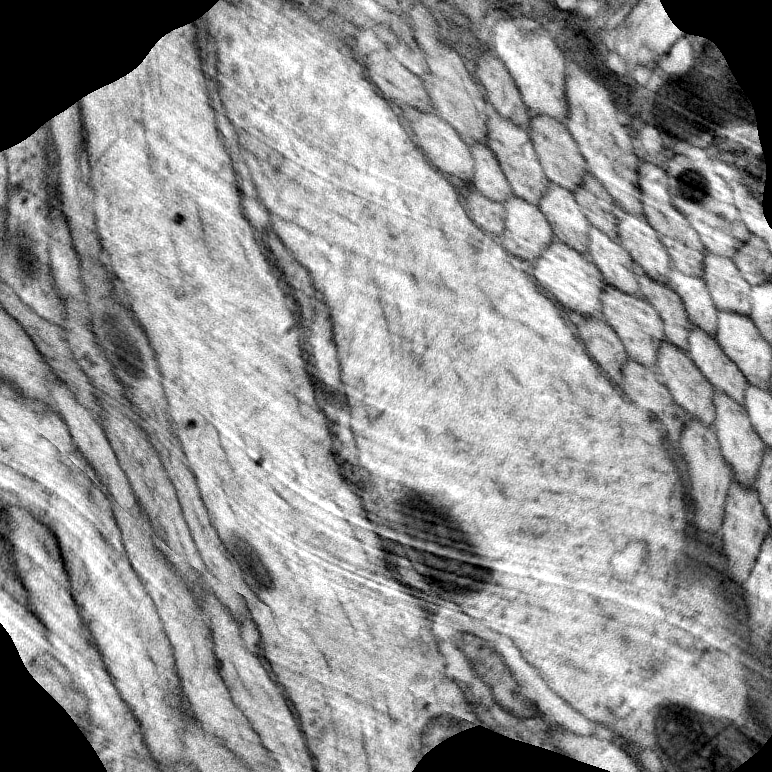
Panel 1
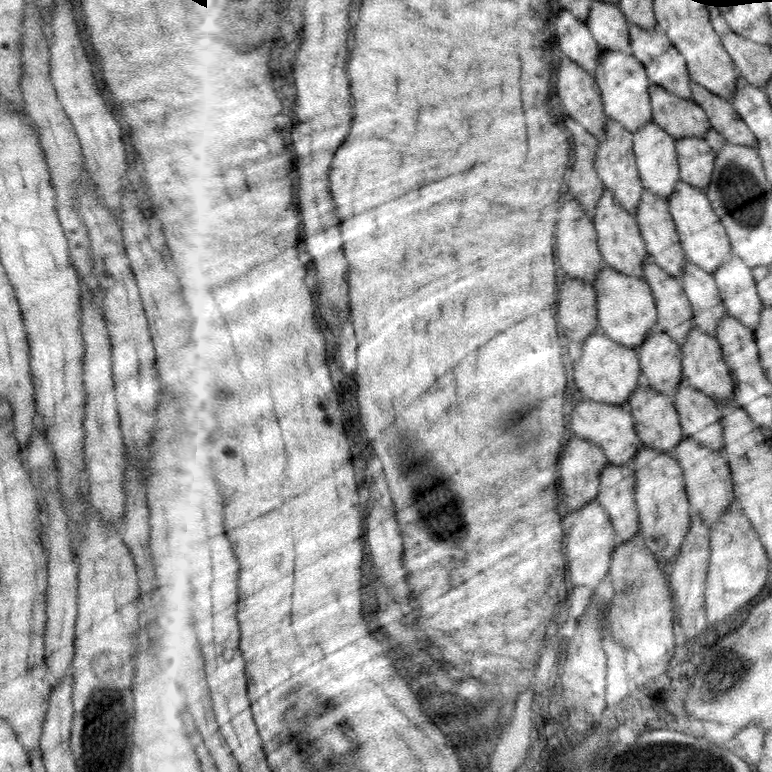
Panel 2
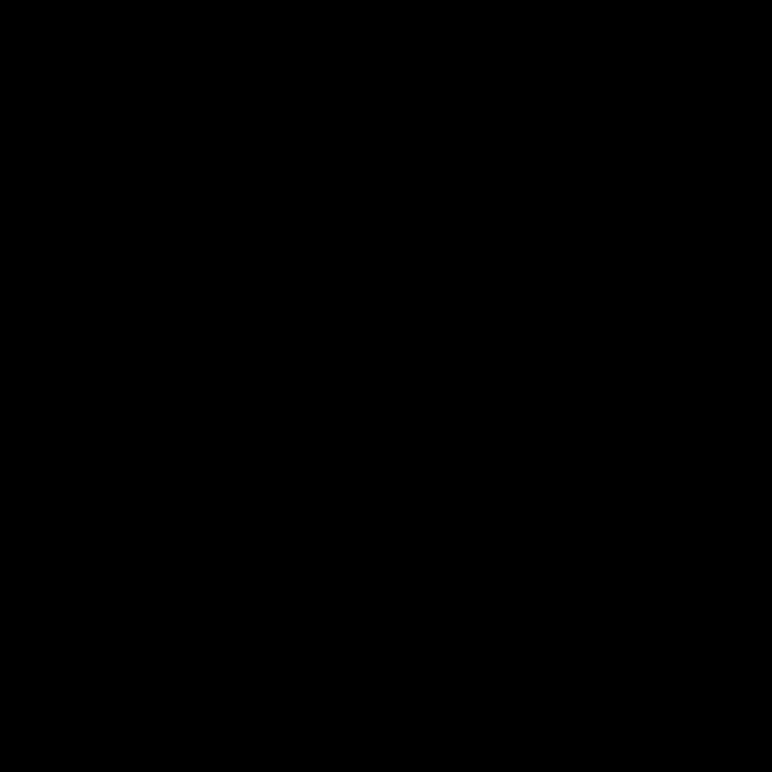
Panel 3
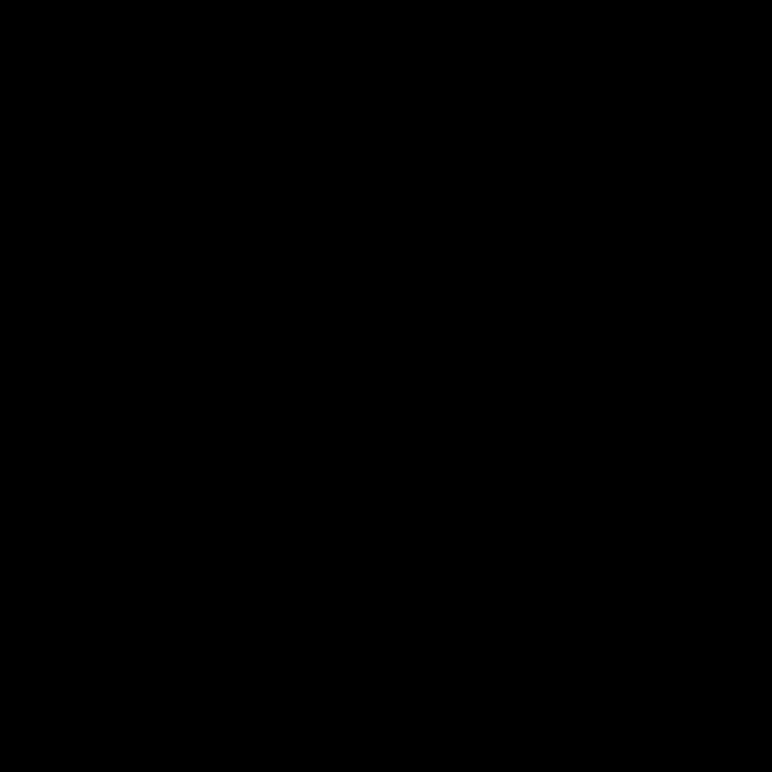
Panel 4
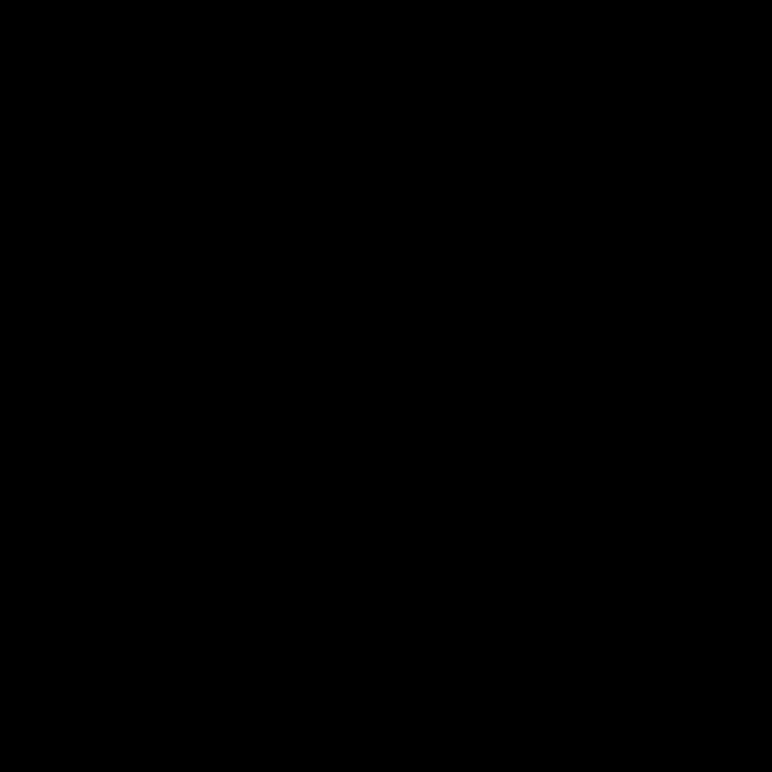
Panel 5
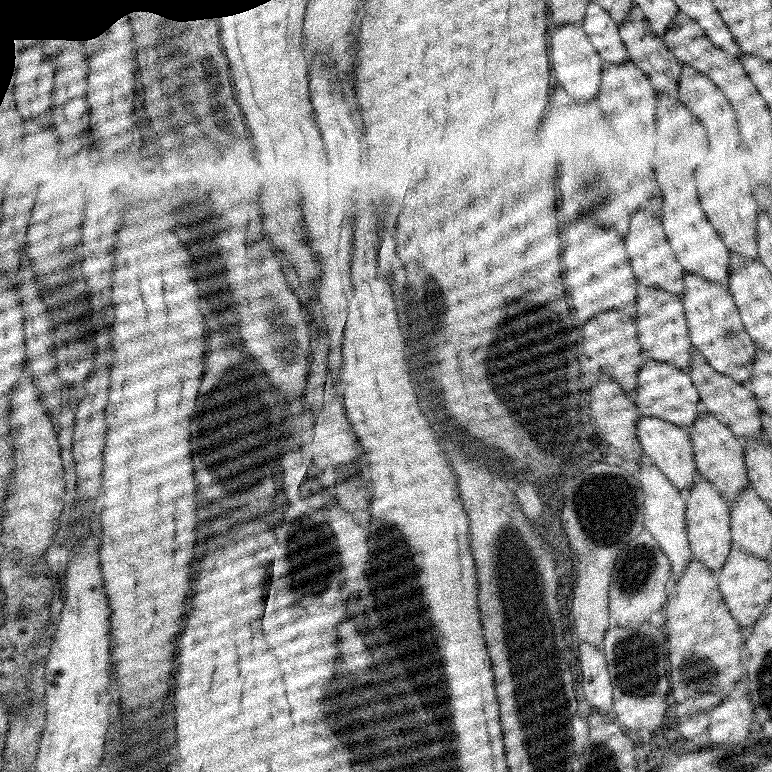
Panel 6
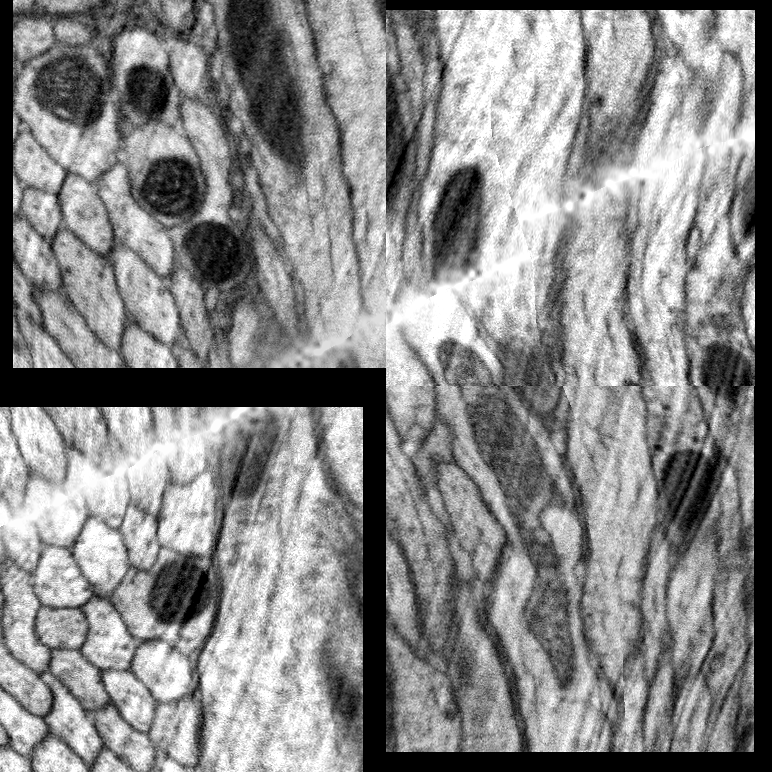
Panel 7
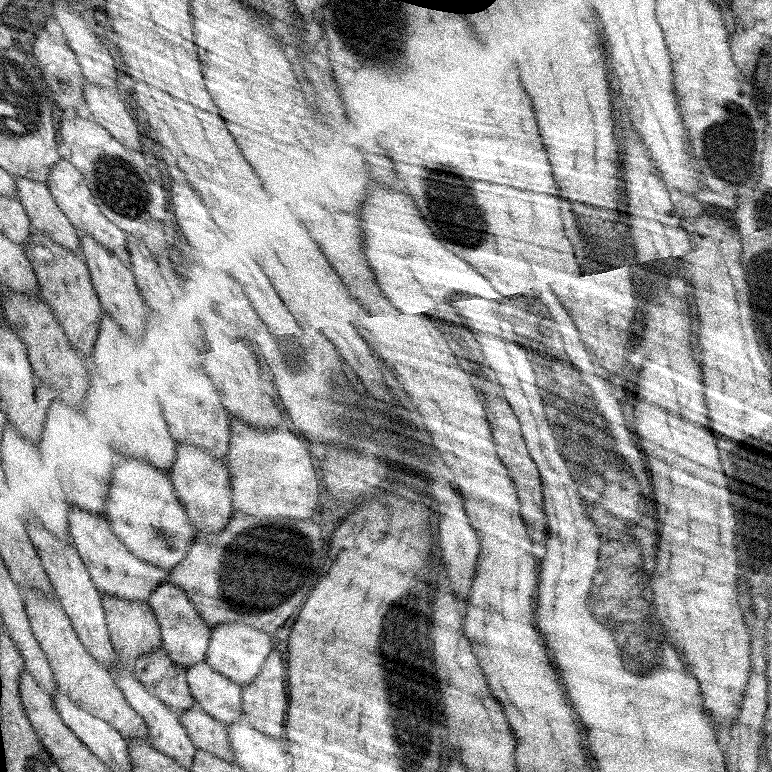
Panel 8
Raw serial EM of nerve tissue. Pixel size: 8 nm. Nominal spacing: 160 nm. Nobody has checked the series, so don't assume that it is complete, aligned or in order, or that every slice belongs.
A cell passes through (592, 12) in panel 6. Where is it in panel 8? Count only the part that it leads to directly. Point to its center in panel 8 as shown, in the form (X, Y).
(225, 702)

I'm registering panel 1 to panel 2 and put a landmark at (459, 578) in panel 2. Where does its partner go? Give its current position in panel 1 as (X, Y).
(334, 201)

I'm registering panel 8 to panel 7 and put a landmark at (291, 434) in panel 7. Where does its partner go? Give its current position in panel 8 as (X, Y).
(383, 399)

